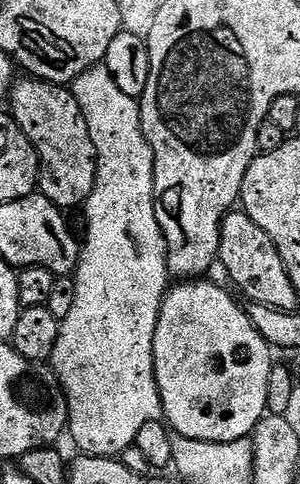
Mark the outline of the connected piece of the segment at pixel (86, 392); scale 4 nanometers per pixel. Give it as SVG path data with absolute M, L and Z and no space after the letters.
M103 65L92 67L84 71L80 77L75 79L71 85L74 97L79 101L80 108L83 109L85 127L91 135L93 143L95 168L94 183L92 193L83 205L85 211L85 239L80 244L81 258L77 261L75 272L75 306L71 313L67 313L65 319L60 320L61 328L59 337L55 341L55 349L51 366L57 379L65 391L65 397L69 400L69 426L67 428L68 438L73 438L76 449L82 455L108 455L110 457L120 457L125 449L134 446L139 437L139 429L147 425L147 421L162 421L165 410L161 404L161 394L157 388L157 378L155 377L155 365L153 364L153 346L155 345L155 329L159 321L161 303L165 300L165 292L171 286L171 276L167 257L169 256L169 246L163 237L163 229L159 229L159 221L154 209L154 151L146 139L146 135L141 129L141 108L138 100L135 100L123 92L119 85L115 84L109 70Z

